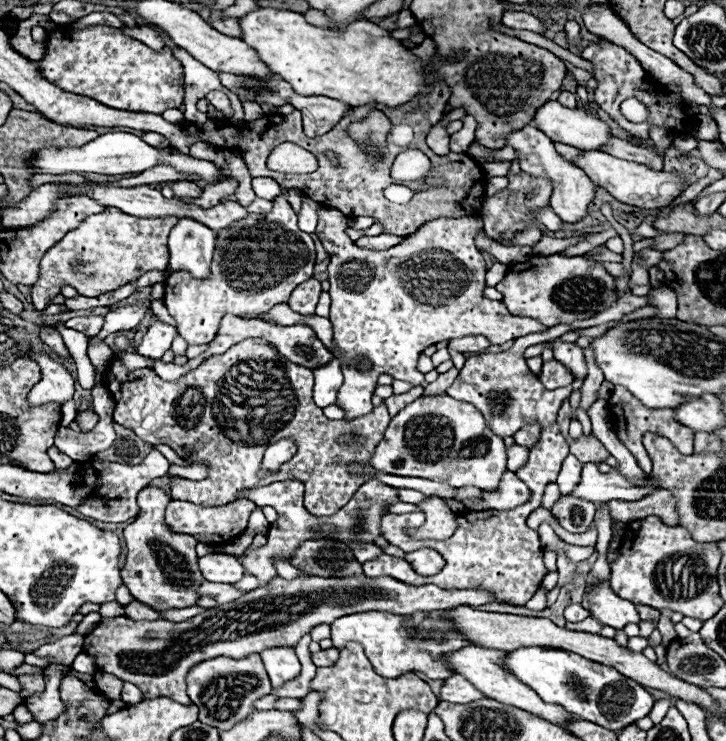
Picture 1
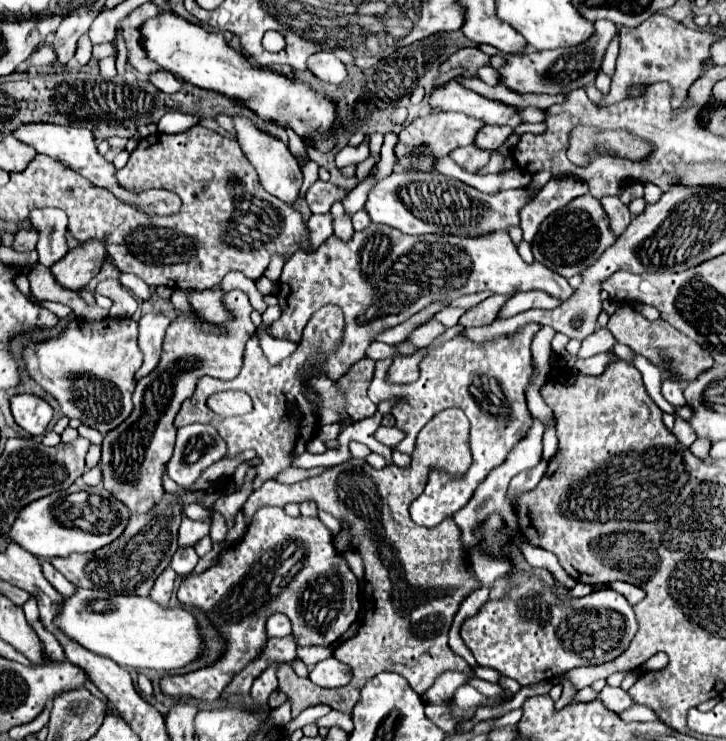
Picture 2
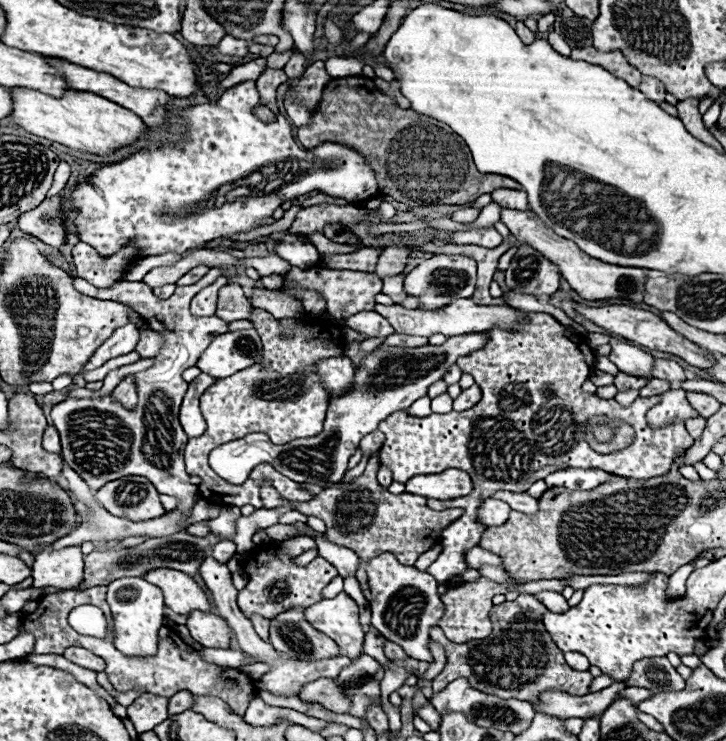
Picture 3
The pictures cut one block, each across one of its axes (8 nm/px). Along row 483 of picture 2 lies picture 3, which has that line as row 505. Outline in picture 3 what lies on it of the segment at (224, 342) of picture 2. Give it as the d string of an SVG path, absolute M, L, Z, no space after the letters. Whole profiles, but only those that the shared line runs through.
M142 476L112 480L96 492L96 500L110 514L128 518L132 522L152 520L166 514L158 500L158 490Z

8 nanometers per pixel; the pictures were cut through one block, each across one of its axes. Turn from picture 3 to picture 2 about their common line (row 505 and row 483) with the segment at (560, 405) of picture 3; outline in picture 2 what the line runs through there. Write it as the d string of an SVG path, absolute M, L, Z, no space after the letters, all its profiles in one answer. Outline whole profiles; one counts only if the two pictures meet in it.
M528 324L510 338L494 340L486 346L476 346L466 338L454 336L419 363L420 376L410 384L390 384L388 368L392 358L376 362L376 374L368 388L368 396L374 402L388 398L406 398L392 408L396 428L406 434L402 442L394 446L404 454L414 452L418 426L424 426L434 414L446 408L462 408L470 420L470 450L472 464L466 474L452 476L444 470L430 470L430 484L410 506L410 516L416 524L430 524L430 512L446 512L446 496L472 496L484 478L500 466L508 452L528 434L532 426L532 414L526 404L526 388L532 382L536 368L530 352L532 340L540 330L538 324Z

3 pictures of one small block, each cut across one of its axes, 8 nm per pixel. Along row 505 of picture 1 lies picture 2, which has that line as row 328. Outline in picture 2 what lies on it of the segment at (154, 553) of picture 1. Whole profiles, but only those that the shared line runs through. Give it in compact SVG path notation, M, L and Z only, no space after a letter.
M148 312L138 322L138 348L144 354L144 364L136 372L136 380L148 376L160 360L162 354L162 342L166 336L166 328L170 326L170 320L160 312Z

